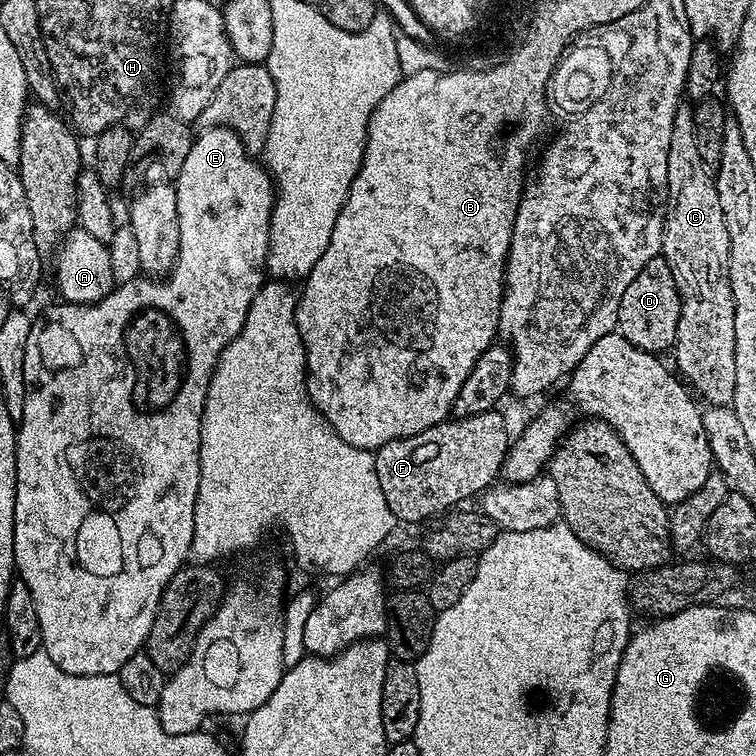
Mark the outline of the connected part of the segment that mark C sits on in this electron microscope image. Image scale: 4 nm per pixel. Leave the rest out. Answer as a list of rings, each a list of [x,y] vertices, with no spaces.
[[[688,102],[681,103],[676,111],[674,131],[670,133],[670,154],[666,157],[668,202],[664,210],[662,255],[674,274],[680,295],[675,367],[701,401],[708,400],[704,402],[712,406],[728,406],[734,398],[734,298],[728,265],[730,234],[726,234],[726,218],[722,218],[713,169],[698,155],[693,111],[693,105]]]

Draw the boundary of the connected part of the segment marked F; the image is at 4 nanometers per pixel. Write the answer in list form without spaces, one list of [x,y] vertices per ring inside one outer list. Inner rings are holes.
[[[493,410],[486,414],[474,414],[470,418],[462,418],[461,420],[449,418],[443,420],[440,424],[435,424],[426,430],[422,430],[418,434],[407,436],[406,438],[398,438],[397,440],[391,440],[390,442],[383,444],[381,448],[375,449],[374,455],[376,458],[379,485],[382,486],[382,493],[385,494],[386,503],[396,516],[397,521],[404,522],[404,520],[409,520],[410,523],[416,524],[419,520],[428,520],[431,516],[438,515],[439,512],[439,516],[447,513],[449,510],[463,505],[465,503],[463,500],[468,500],[471,496],[473,496],[473,498],[479,497],[487,490],[487,488],[493,487],[493,485],[497,483],[498,477],[501,475],[504,467],[504,459],[508,457],[509,447],[510,436],[508,440],[508,424],[504,421],[504,416],[500,413],[500,410]]]

